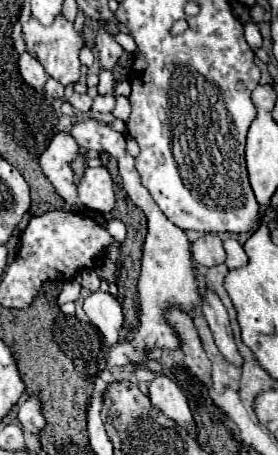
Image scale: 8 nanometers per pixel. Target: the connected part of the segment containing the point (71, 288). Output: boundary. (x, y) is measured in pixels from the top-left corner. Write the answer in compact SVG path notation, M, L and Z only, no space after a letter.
M69 280L69 282L65 282L65 286L59 294L59 304L75 302L79 296L81 296L81 284L77 280Z

